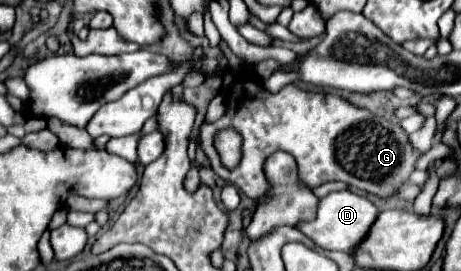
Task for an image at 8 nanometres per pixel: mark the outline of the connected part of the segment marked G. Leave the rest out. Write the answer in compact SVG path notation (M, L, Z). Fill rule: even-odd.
M256 79L238 81L236 89L232 83L224 115L214 123L204 121L200 125L200 147L210 161L210 169L230 185L236 185L250 199L258 199L270 189L264 175L264 161L276 151L286 151L296 159L298 177L306 187L344 181L350 187L380 197L390 197L406 183L418 157L398 123L356 107L334 93L310 93L294 83L284 85L278 93L270 93ZM226 127L236 127L244 137L242 161L232 171L220 165L218 153L212 145L216 129Z

